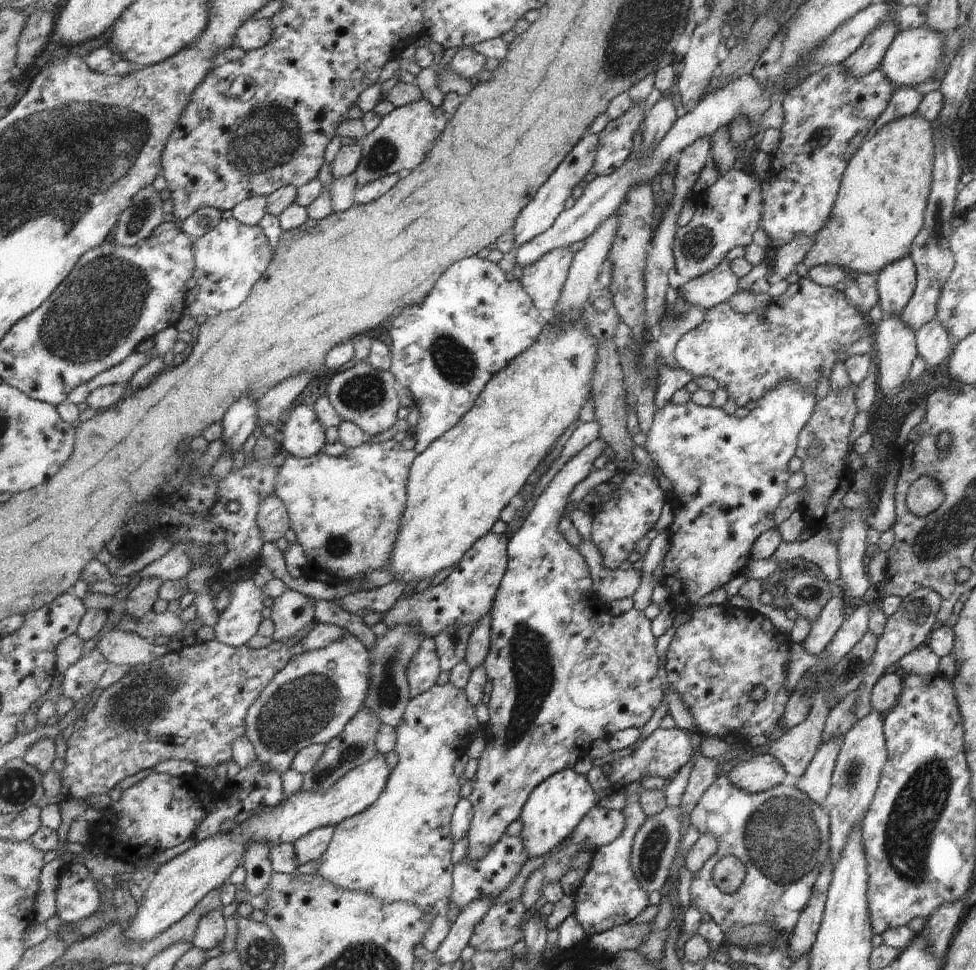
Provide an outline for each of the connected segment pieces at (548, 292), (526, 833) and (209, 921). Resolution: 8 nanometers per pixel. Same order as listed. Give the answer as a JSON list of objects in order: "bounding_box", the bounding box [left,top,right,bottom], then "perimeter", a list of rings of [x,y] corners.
[{"bounding_box":[521,246,574,315],"perimeter":[[[567,246],[551,250],[543,260],[522,270],[521,285],[546,315],[552,314],[561,301],[574,257],[571,246]]]},{"bounding_box":[521,769,599,857],"perimeter":[[[572,769],[551,776],[532,793],[521,816],[521,838],[529,848],[529,857],[545,856],[555,850],[563,840],[571,837],[581,820],[599,804],[598,792],[589,784],[586,776],[576,774]]]},{"bounding_box":[194,910,226,949],"perimeter":[[[211,910],[201,916],[201,922],[197,926],[194,947],[199,949],[217,948],[219,944],[226,940],[226,921],[221,910]]]}]

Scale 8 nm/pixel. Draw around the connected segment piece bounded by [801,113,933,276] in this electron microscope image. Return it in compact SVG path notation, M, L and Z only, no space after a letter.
M916 113L891 120L865 138L845 166L827 224L813 237L815 240L802 259L801 264L807 270L831 264L875 276L885 264L909 255L911 242L923 226L923 212L929 195L933 163L931 138L931 123Z

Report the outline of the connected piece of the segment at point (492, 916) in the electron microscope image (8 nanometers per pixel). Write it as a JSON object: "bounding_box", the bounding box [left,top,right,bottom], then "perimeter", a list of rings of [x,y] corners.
{"bounding_box":[470,899,526,952],"perimeter":[[[519,899],[495,905],[477,924],[470,946],[481,952],[513,948],[517,942],[524,940],[525,911],[526,907]]]}

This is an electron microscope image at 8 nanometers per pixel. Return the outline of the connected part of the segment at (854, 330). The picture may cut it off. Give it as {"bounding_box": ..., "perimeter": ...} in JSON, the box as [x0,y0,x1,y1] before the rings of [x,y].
{"bounding_box":[674,278,872,407],"perimeter":[[[800,278],[795,282],[795,284],[789,284],[789,286],[787,286],[787,290],[778,297],[776,302],[769,304],[769,308],[767,308],[761,316],[733,312],[726,303],[720,303],[717,304],[716,307],[709,308],[705,311],[705,318],[703,318],[701,325],[698,328],[691,330],[688,334],[685,334],[685,336],[679,340],[679,344],[677,344],[676,350],[674,351],[674,356],[679,368],[685,370],[685,372],[689,372],[693,378],[713,378],[713,380],[717,382],[717,387],[724,388],[725,391],[729,386],[731,386],[731,388],[735,386],[735,390],[739,390],[739,388],[741,388],[741,405],[739,406],[743,407],[747,402],[755,402],[758,399],[761,399],[761,396],[764,396],[765,392],[769,392],[769,388],[777,386],[781,380],[791,380],[791,382],[799,384],[803,390],[811,390],[811,392],[814,392],[819,378],[825,378],[825,376],[829,377],[834,362],[844,362],[846,360],[845,354],[839,354],[837,350],[839,350],[841,346],[849,346],[850,344],[853,344],[853,342],[860,338],[864,338],[865,336],[872,336],[872,330],[870,325],[867,323],[867,318],[853,308],[851,304],[848,304],[844,298],[843,292],[837,292],[833,287],[821,287],[811,283],[808,279]]]}

